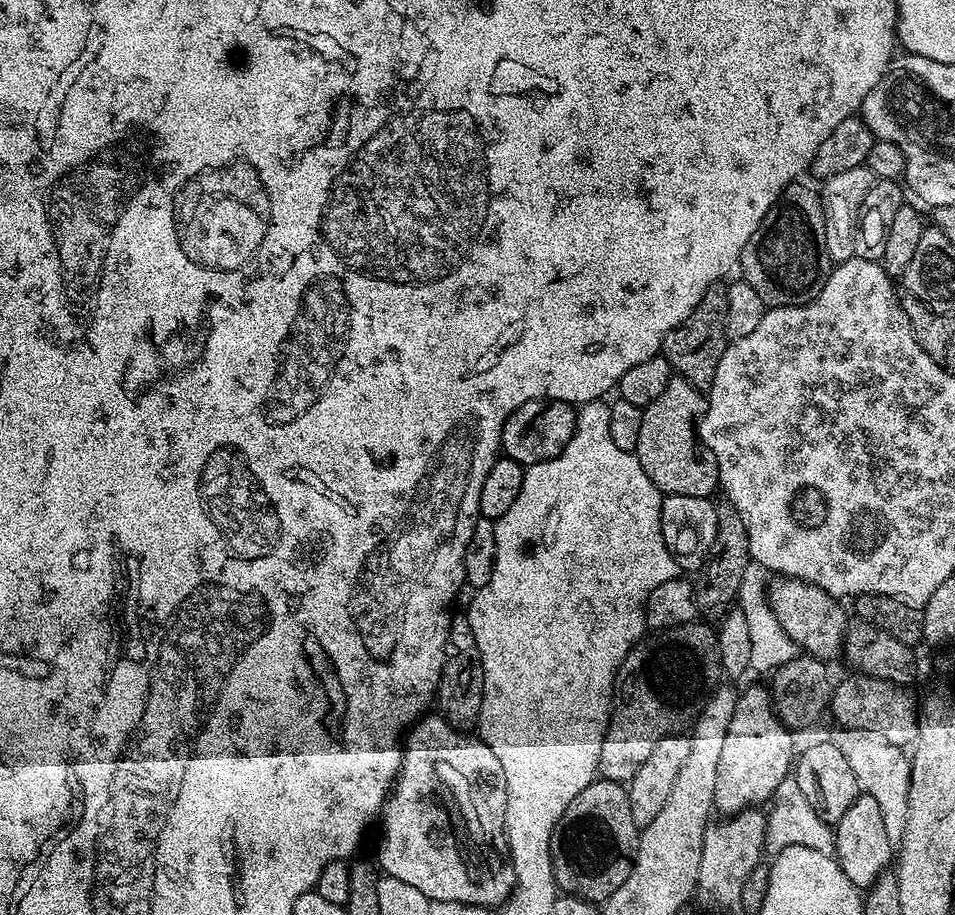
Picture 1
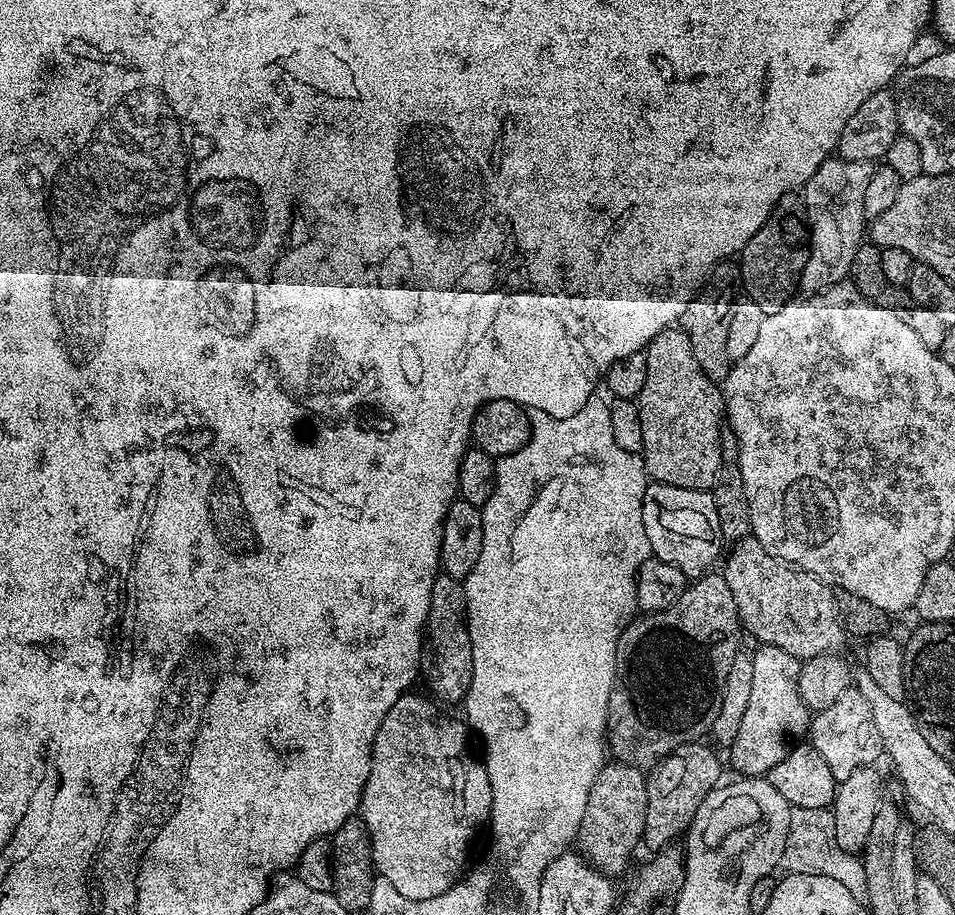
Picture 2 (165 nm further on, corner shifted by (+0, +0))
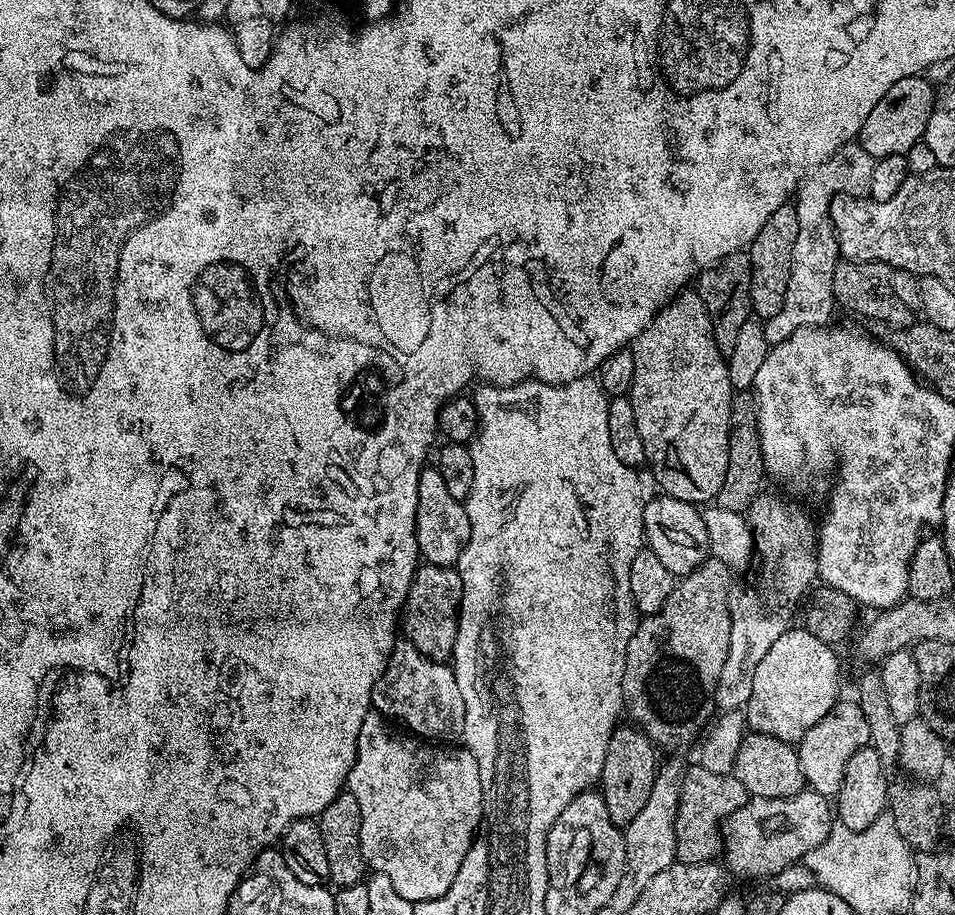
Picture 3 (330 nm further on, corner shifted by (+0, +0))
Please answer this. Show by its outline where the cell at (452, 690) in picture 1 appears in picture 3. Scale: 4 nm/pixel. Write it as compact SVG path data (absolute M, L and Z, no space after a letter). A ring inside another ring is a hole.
M421 563L410 582L410 590L404 599L402 609L402 636L414 645L426 658L443 664L451 661L454 642L460 621L462 602L462 578L455 567L447 568L437 564Z

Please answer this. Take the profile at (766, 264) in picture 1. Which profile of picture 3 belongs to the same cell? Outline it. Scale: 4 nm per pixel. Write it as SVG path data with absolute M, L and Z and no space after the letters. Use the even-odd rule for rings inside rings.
M791 203L778 206L762 230L754 238L750 246L752 257L752 277L750 278L750 290L748 296L752 300L752 312L761 321L767 322L782 310L782 302L786 298L786 290L790 286L790 270L794 258L794 242L798 242L798 214Z

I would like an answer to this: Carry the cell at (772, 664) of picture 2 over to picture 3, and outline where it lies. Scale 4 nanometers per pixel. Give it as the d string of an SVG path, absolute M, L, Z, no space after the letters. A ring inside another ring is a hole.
M789 627L782 638L770 646L762 662L758 662L758 670L754 670L754 687L750 689L746 705L747 727L795 745L810 726L818 726L842 696L840 660L836 652L833 645L814 638L807 628Z

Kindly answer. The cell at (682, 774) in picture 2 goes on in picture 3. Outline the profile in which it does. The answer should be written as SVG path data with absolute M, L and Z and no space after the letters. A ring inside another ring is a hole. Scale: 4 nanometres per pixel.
M699 766L685 771L680 786L680 808L676 811L676 859L682 863L715 861L722 852L724 821L749 800L746 786L733 773L714 774Z

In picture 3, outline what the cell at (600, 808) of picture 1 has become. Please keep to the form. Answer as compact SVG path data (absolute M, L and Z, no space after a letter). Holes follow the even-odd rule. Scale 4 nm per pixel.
M618 726L612 731L612 737L606 746L606 762L602 766L598 781L599 791L606 802L606 810L610 810L610 818L621 826L626 826L634 822L634 818L638 818L642 806L646 806L646 798L650 798L650 790L654 790L658 771L656 745L639 728L627 727Z

